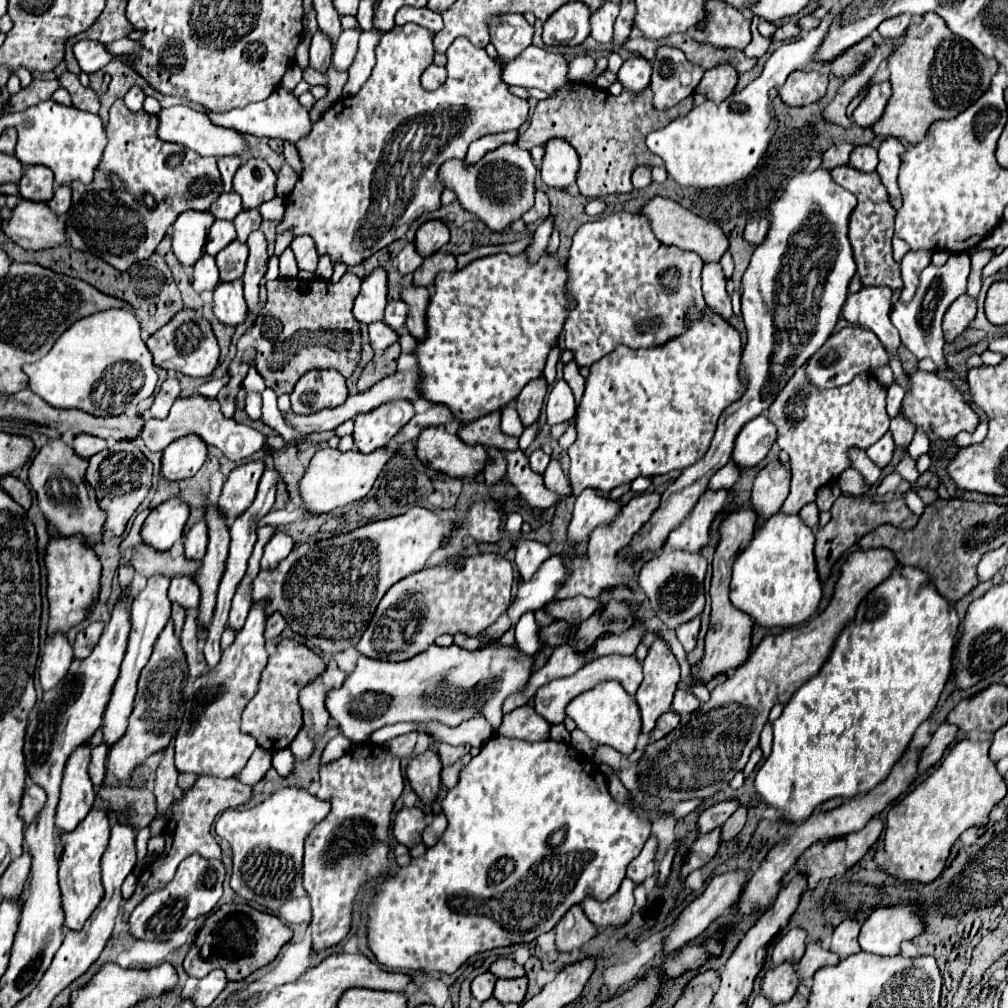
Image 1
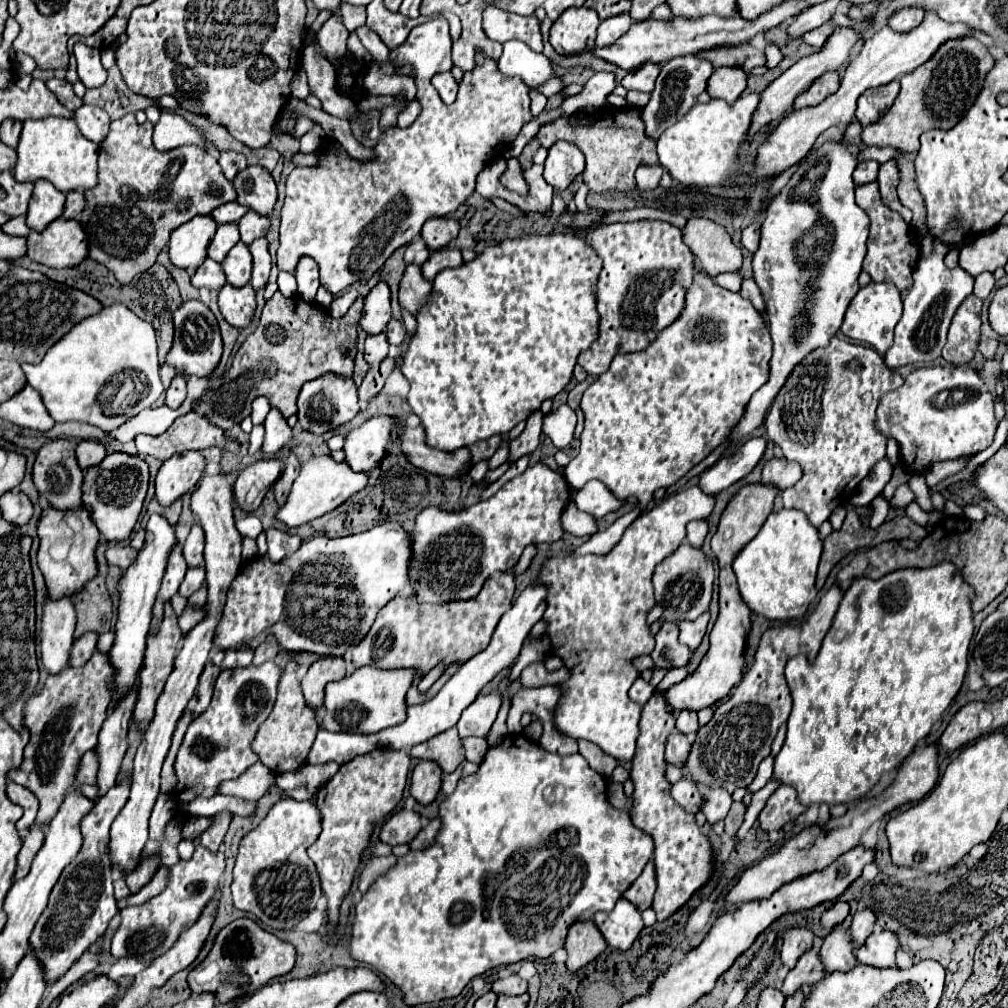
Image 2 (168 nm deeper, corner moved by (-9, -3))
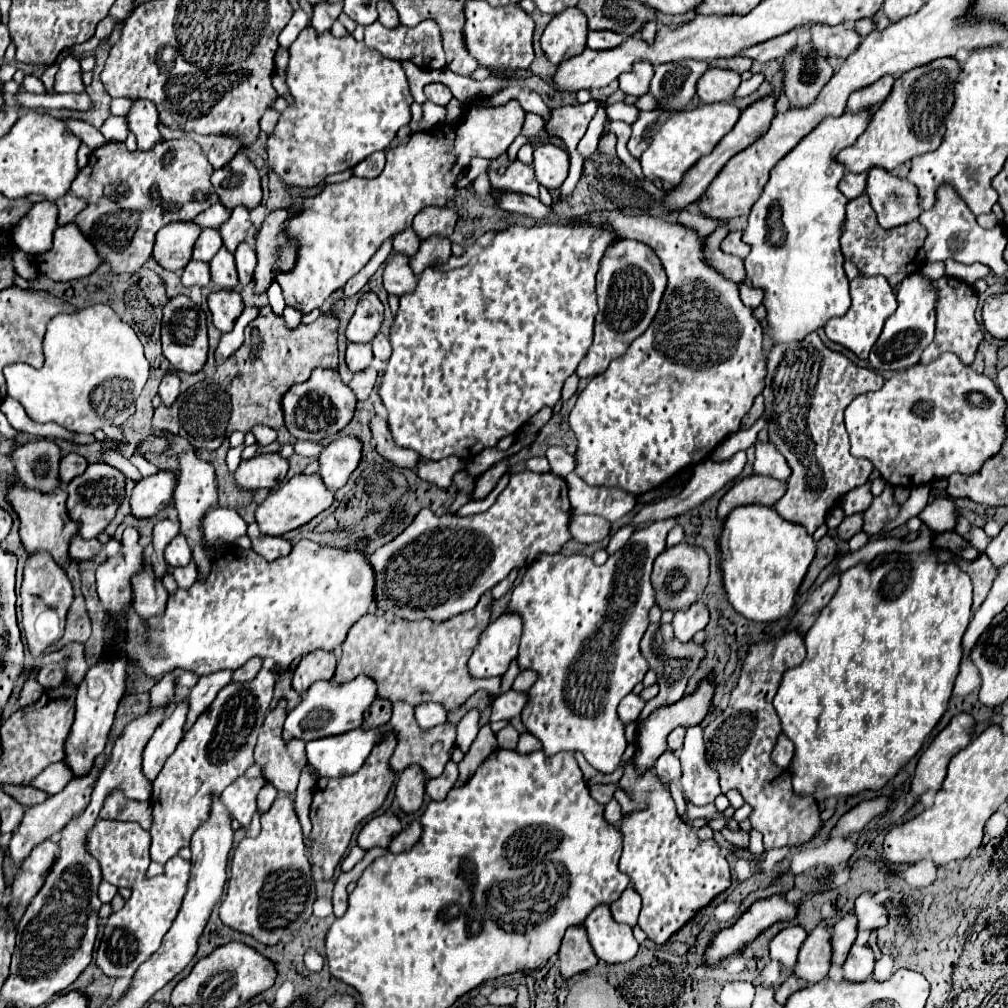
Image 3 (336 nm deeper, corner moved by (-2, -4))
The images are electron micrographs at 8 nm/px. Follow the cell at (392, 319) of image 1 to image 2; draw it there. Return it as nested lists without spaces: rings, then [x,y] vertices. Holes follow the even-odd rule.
[[[390,319],[388,321],[388,327],[386,327],[386,335],[388,335],[388,341],[394,345],[394,343],[402,343],[406,339],[406,329],[404,329],[404,323],[400,319]]]

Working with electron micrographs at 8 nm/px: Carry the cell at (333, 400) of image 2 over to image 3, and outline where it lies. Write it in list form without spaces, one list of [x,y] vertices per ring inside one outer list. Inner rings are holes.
[[[315,368],[307,382],[291,386],[281,400],[285,414],[285,428],[295,438],[311,440],[311,442],[321,442],[323,438],[343,430],[353,418],[355,404],[357,398],[353,390],[341,382],[337,370],[329,370],[329,368]]]

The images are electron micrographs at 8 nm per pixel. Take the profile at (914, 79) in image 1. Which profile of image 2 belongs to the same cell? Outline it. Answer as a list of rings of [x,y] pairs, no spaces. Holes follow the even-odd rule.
[[[974,35],[960,37],[960,41],[948,41],[918,69],[900,77],[900,93],[894,105],[874,123],[862,131],[864,145],[894,147],[902,151],[918,151],[920,135],[928,129],[952,129],[968,107],[974,105],[986,75],[992,71],[996,59],[988,47]]]

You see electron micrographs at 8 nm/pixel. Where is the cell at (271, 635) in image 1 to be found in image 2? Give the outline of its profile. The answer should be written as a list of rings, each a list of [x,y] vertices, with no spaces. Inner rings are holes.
[[[268,635],[266,641],[262,641],[260,647],[256,647],[256,655],[254,655],[254,661],[252,663],[254,665],[260,665],[264,661],[270,661],[270,659],[276,657],[278,651],[280,651],[280,645],[278,645],[276,637],[274,635]]]

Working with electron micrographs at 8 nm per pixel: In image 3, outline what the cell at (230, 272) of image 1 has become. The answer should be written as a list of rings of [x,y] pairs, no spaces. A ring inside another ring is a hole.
[[[225,246],[215,254],[215,258],[209,262],[209,266],[211,266],[211,280],[219,288],[229,288],[229,290],[239,288],[235,258],[229,250],[225,250]]]

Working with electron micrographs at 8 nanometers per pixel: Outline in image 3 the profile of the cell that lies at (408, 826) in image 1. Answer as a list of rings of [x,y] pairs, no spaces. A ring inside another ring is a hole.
[[[385,812],[381,816],[371,818],[359,832],[357,836],[357,846],[363,850],[371,850],[375,846],[387,848],[389,842],[393,840],[393,836],[397,836],[401,832],[401,822],[395,814]]]

